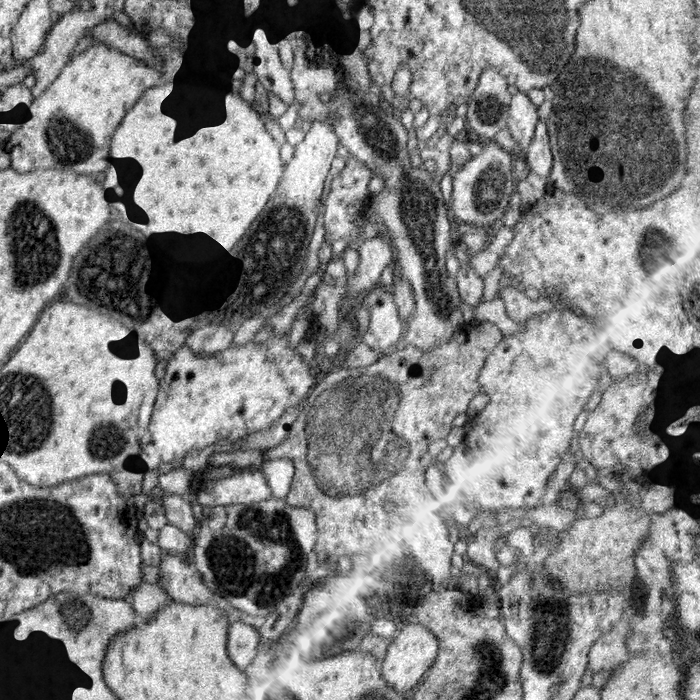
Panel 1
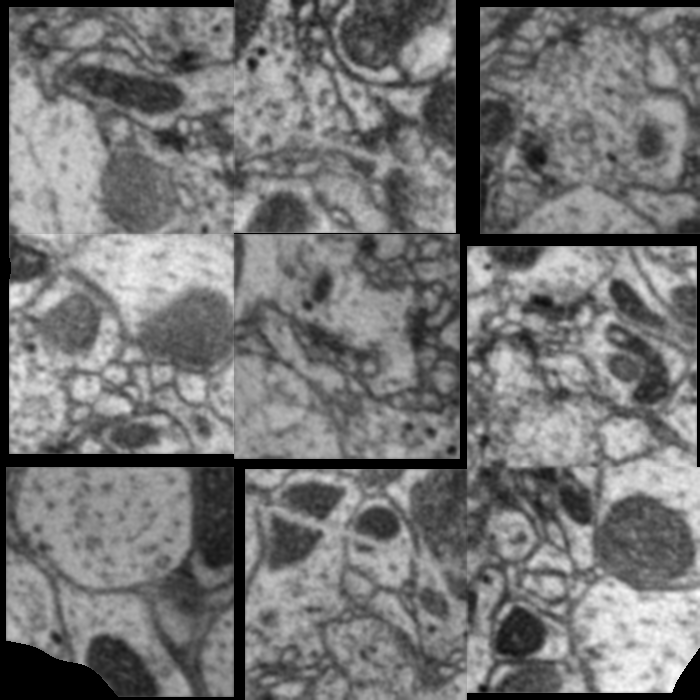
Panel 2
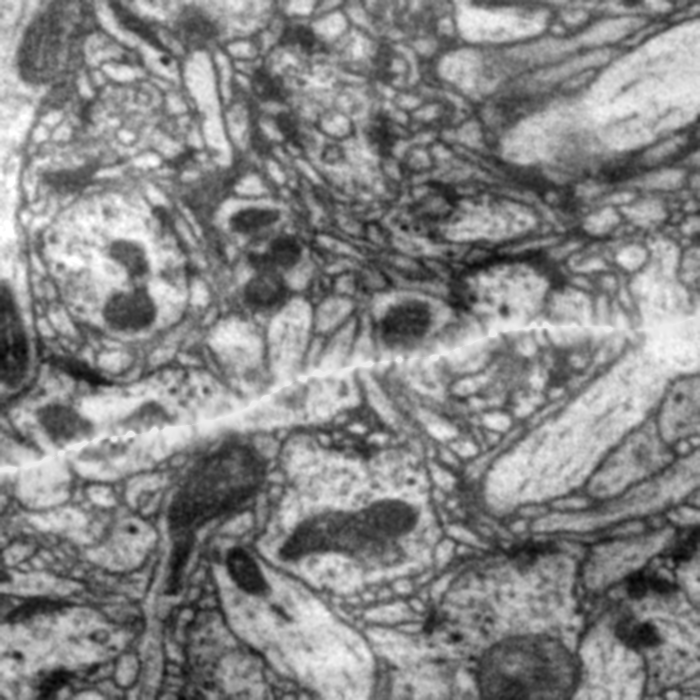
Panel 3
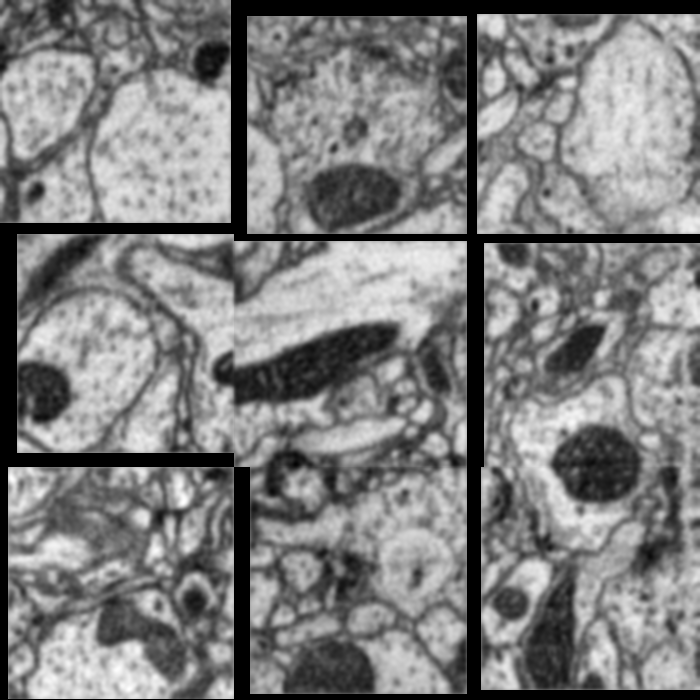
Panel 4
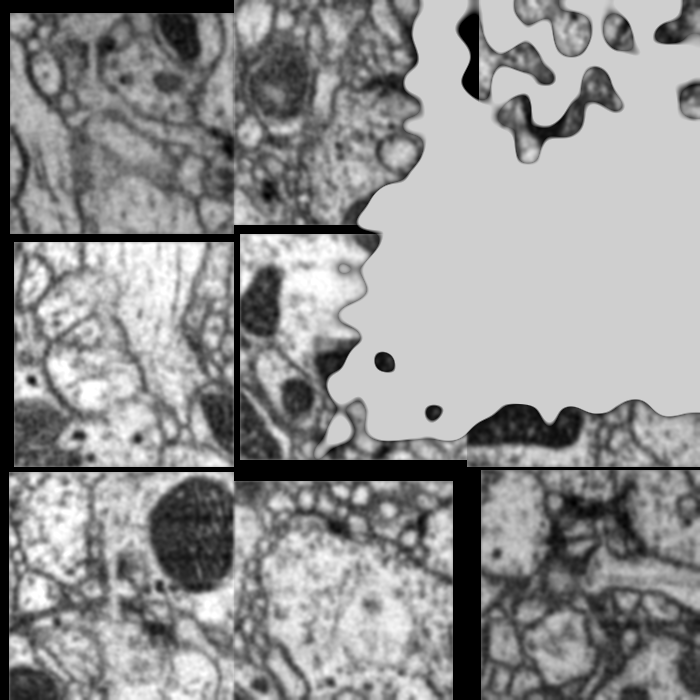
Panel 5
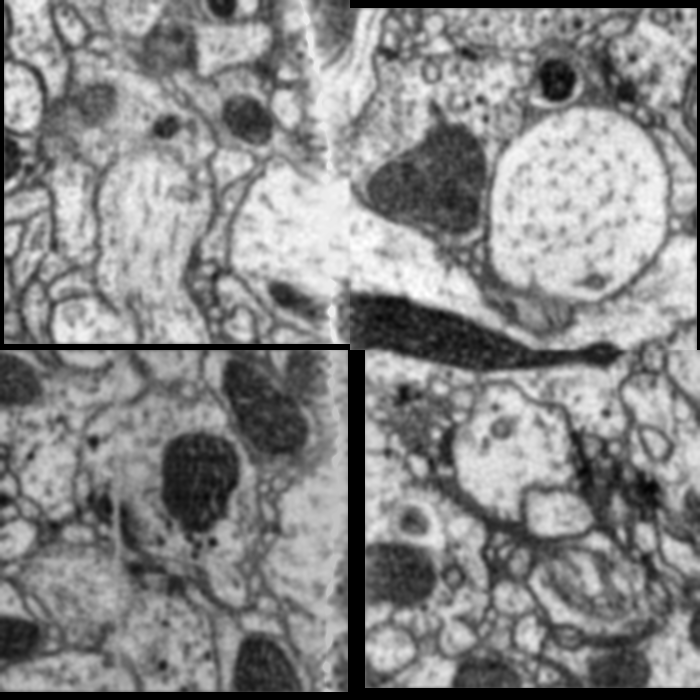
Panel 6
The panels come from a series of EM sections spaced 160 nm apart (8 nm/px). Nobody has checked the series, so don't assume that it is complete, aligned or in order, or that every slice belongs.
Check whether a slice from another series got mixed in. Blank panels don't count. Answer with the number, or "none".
3

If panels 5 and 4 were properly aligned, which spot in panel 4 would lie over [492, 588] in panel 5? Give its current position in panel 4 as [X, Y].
[316, 536]

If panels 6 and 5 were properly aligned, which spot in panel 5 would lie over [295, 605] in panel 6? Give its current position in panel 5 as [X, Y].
[271, 669]

